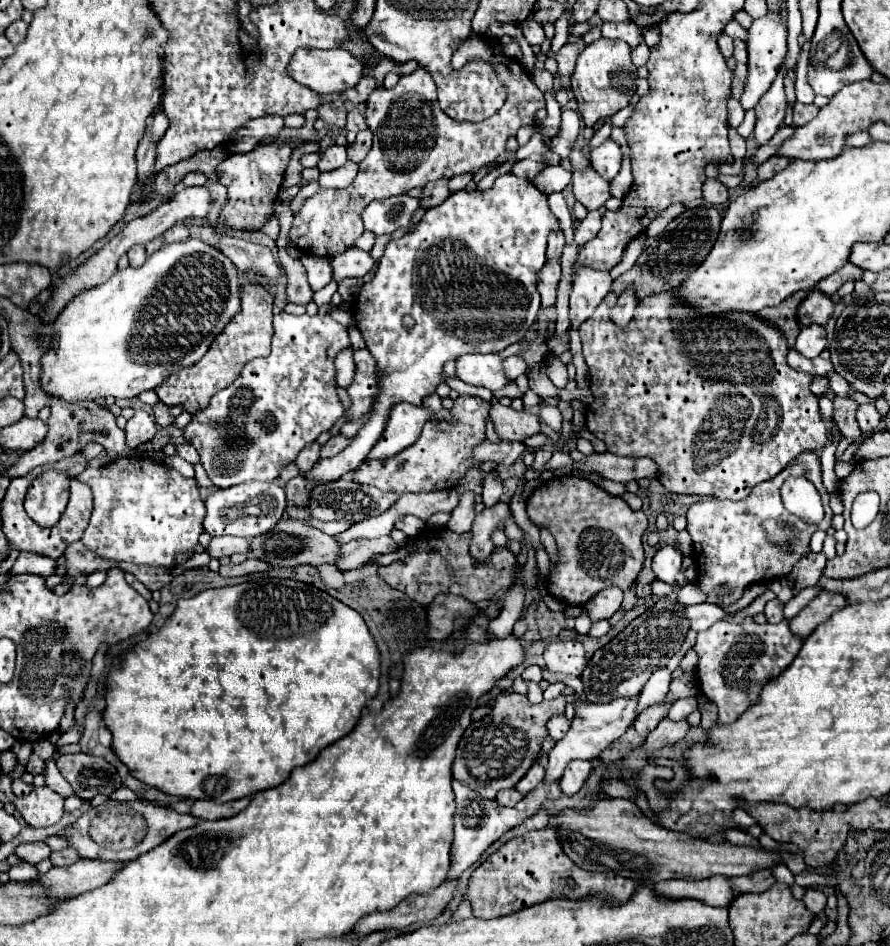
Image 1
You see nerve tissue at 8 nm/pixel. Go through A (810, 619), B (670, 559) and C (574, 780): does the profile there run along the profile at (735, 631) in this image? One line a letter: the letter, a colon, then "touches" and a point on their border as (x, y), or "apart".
A: touches (793, 632)
B: apart
C: apart

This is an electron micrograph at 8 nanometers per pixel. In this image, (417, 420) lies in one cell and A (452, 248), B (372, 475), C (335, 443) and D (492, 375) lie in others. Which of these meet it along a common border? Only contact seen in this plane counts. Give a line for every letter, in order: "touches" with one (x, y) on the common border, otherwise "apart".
A: touches (387, 423)
B: touches (403, 450)
C: apart
D: apart

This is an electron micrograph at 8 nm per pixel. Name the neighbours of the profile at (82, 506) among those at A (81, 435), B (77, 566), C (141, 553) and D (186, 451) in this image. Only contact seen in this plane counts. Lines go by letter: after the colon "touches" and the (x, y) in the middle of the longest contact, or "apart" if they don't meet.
A: touches (45, 464)
B: touches (70, 544)
C: touches (92, 499)
D: apart

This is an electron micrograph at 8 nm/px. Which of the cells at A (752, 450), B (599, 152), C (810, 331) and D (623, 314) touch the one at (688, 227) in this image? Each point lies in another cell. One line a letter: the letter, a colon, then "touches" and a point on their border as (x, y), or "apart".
A: touches (658, 293)
B: apart
C: apart
D: touches (634, 288)

